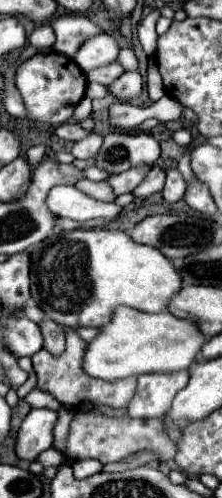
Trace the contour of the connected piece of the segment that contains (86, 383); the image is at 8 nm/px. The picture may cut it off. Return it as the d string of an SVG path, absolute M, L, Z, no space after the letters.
M69 329L67 331L67 347L61 355L53 357L49 351L41 349L37 351L31 361L33 361L33 369L37 373L37 387L51 393L59 403L63 405L73 405L77 407L79 403L85 403L85 401L91 401L93 405L107 405L107 407L113 407L113 409L123 409L127 407L127 403L131 401L133 393L135 393L135 385L137 385L137 379L135 377L129 377L129 379L121 379L121 381L97 381L93 377L89 377L85 371L83 371L83 357L85 357L85 349L87 349L87 343L77 335L75 329Z

